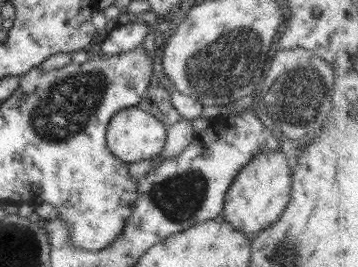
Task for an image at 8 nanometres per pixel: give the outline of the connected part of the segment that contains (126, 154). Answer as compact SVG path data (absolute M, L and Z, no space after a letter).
M137 106L117 111L106 129L106 146L126 163L149 161L162 152L166 126Z

